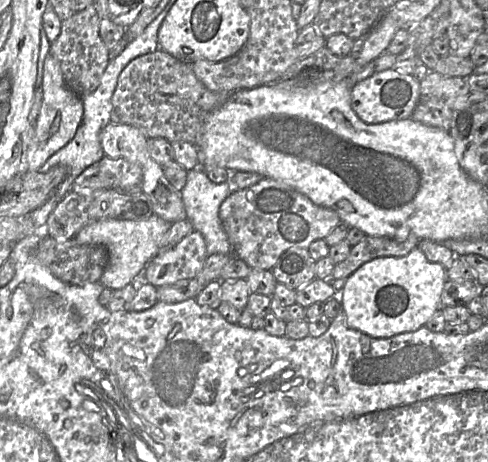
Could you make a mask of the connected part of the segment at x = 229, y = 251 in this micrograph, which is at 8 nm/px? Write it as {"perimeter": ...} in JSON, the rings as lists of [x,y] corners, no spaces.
{"perimeter":[[[196,167],[188,171],[187,182],[181,190],[182,199],[187,219],[192,223],[194,230],[201,233],[205,239],[207,256],[211,254],[234,255],[233,247],[219,218],[220,205],[230,193],[227,182],[212,182],[203,169]]]}

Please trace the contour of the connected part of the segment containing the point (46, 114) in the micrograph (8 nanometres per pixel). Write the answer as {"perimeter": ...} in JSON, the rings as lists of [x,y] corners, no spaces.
{"perimeter":[[[49,53],[43,65],[43,101],[36,119],[33,142],[25,153],[25,170],[38,172],[41,166],[75,135],[83,118],[83,103],[80,96],[66,83],[58,60]]]}

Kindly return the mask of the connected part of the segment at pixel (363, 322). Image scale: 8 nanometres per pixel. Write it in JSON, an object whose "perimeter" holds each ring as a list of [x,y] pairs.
{"perimeter":[[[414,248],[402,257],[380,257],[359,267],[344,282],[339,292],[341,311],[345,313],[351,329],[372,338],[388,339],[393,336],[413,332],[429,321],[440,310],[440,297],[447,282],[446,269],[441,264],[427,260],[424,253]]]}

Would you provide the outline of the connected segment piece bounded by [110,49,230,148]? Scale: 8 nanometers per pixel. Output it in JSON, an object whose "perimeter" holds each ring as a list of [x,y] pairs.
{"perimeter":[[[161,49],[131,60],[121,71],[112,95],[110,123],[127,124],[142,130],[148,138],[164,138],[169,142],[188,141],[200,144],[207,116],[220,107],[230,93],[211,91],[195,76],[189,61],[179,60]]]}

